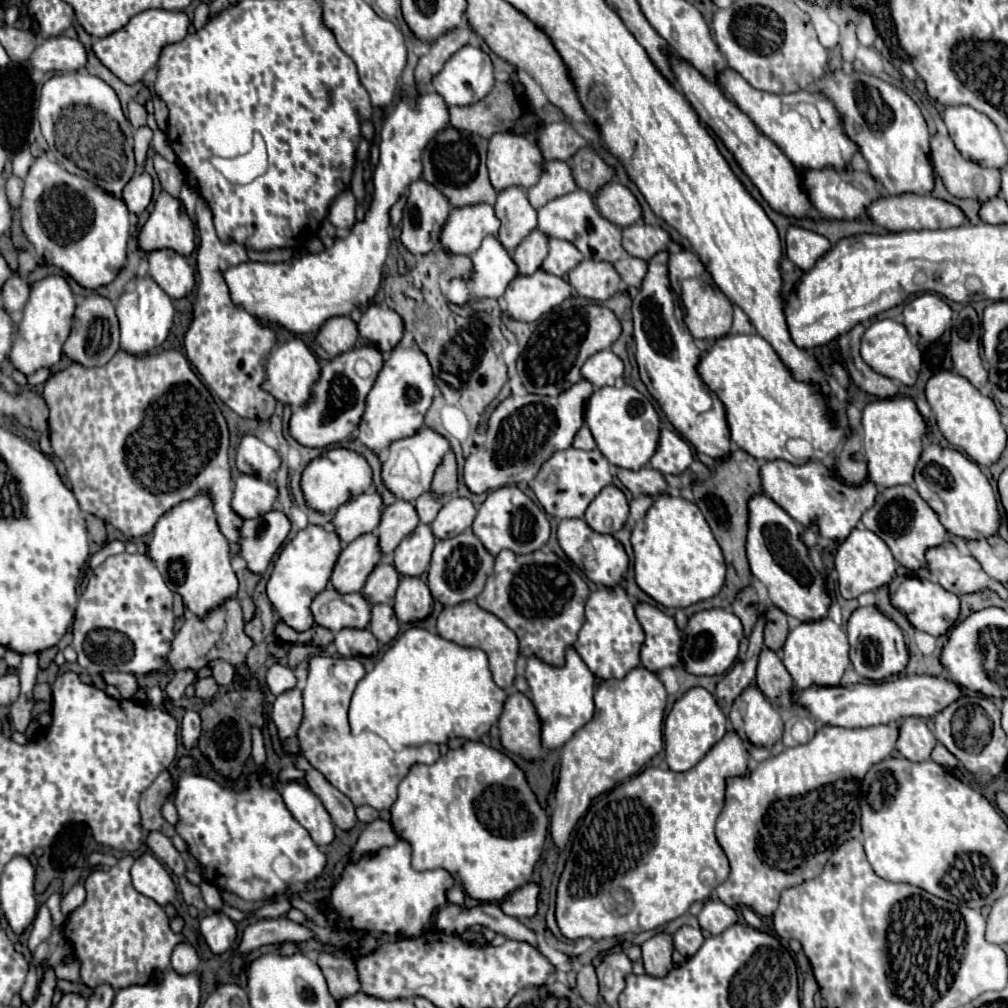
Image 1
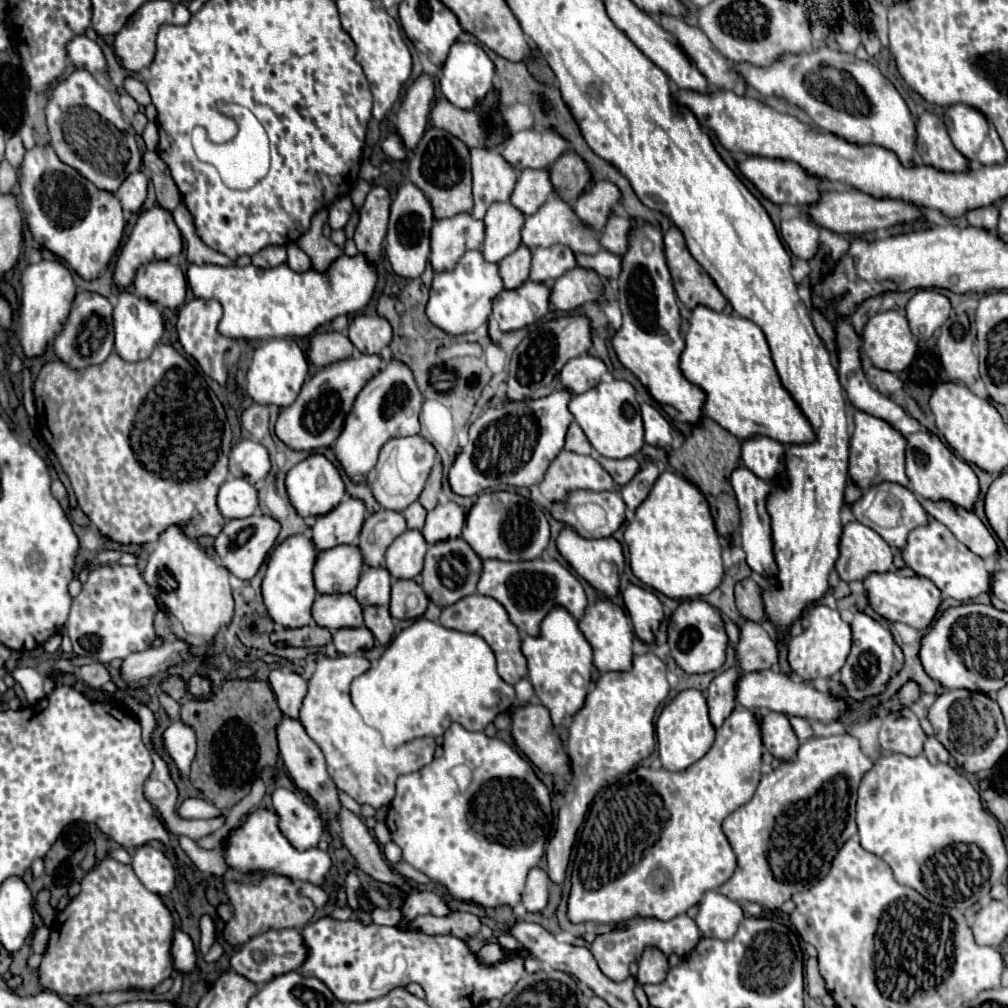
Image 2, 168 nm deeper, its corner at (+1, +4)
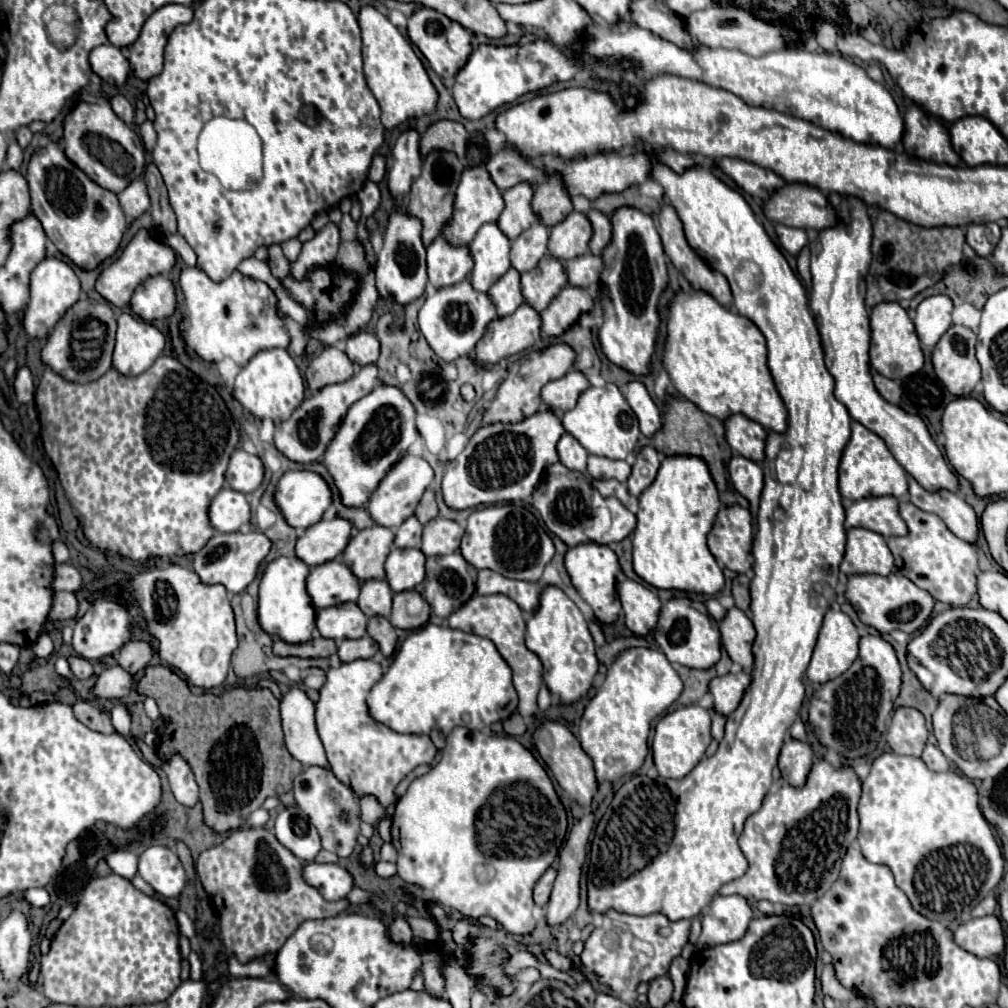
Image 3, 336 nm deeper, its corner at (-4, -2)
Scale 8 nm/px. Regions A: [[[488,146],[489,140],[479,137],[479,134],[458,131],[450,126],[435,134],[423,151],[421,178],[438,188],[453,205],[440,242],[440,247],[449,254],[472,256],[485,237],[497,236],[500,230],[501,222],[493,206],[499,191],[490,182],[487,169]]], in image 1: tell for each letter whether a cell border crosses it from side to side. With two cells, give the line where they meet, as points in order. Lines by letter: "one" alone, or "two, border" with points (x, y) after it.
A: two, border (492, 206), (485, 202), (478, 202), (453, 208)

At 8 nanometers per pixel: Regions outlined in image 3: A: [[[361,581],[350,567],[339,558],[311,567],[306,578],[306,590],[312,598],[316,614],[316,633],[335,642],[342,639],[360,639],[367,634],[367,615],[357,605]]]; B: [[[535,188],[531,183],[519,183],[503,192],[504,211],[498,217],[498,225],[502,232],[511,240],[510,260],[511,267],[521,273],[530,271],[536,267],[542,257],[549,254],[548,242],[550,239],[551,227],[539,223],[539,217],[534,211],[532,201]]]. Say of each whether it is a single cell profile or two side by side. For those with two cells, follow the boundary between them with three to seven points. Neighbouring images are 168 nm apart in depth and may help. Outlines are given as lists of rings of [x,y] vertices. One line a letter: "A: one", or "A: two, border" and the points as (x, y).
A: two, border (356, 602), (346, 601), (317, 610)
B: two, border (538, 222), (534, 222), (511, 241)

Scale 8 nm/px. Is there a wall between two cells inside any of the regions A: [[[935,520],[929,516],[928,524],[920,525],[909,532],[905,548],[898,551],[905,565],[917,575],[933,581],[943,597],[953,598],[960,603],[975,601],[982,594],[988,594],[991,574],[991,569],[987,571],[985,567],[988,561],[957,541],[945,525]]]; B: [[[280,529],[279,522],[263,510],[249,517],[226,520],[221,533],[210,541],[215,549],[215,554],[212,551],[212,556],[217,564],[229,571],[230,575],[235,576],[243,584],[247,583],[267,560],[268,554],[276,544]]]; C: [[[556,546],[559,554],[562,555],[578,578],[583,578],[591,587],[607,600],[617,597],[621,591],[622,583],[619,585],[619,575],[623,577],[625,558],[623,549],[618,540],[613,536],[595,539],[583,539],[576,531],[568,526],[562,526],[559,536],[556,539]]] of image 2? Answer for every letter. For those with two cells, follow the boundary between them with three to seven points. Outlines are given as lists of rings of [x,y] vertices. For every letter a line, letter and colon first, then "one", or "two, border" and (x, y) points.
A: one
B: one
C: one

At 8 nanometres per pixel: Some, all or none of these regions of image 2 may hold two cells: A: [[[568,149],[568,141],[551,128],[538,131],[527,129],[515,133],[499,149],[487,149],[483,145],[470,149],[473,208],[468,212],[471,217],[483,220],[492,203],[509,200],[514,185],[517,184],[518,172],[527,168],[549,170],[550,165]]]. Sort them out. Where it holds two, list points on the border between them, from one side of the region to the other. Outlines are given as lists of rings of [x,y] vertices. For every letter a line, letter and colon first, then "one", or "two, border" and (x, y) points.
A: two, border (498, 149), (497, 151), (512, 166), (516, 173)

